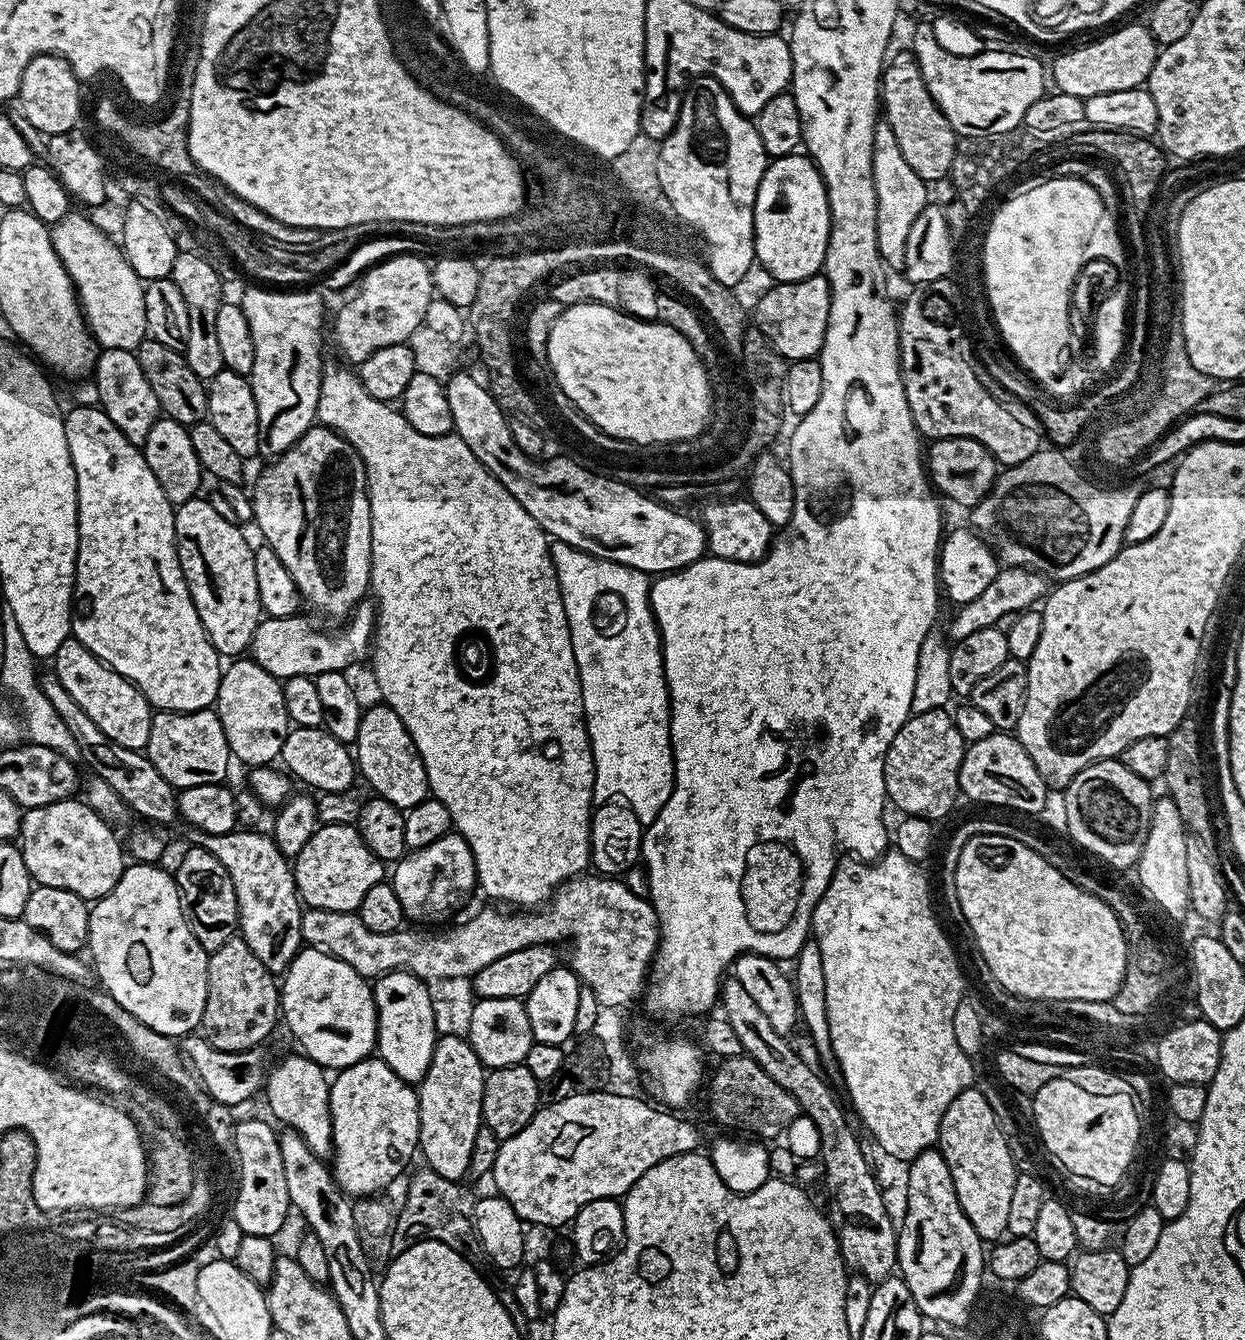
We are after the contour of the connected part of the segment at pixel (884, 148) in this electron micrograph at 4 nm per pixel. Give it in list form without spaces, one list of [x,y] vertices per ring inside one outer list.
[[[883,118],[877,119],[874,126],[874,144],[872,146],[872,181],[874,182],[874,194],[876,195],[876,241],[880,251],[880,259],[889,269],[903,269],[906,258],[906,238],[910,238],[910,229],[914,227],[914,221],[918,214],[929,204],[929,185],[906,162],[898,142],[894,139],[894,130],[890,130],[890,122]]]

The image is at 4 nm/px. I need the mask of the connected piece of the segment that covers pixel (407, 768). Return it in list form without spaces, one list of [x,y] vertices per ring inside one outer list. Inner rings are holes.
[[[376,702],[373,708],[363,709],[354,745],[354,759],[362,780],[386,802],[402,810],[409,810],[429,799],[428,775],[422,766],[422,758],[406,726],[402,726],[402,718],[398,718],[398,714],[394,714],[387,704]]]

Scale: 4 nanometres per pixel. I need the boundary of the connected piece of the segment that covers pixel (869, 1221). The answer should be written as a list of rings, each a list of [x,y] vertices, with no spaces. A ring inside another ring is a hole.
[[[735,978],[725,979],[720,986],[718,1004],[721,1009],[724,1007],[722,1009],[724,1019],[730,1022],[734,1034],[738,1034],[738,1042],[742,1042],[744,1047],[743,1055],[750,1057],[754,1062],[758,1062],[758,1066],[762,1066],[762,1070],[766,1070],[766,1074],[770,1074],[770,1078],[774,1078],[774,1082],[778,1082],[778,1086],[782,1086],[782,1090],[786,1090],[786,1094],[794,1094],[794,1102],[798,1102],[801,1113],[808,1116],[810,1122],[814,1122],[814,1126],[818,1126],[818,1138],[820,1139],[818,1164],[824,1167],[824,1184],[828,1187],[826,1215],[832,1221],[832,1229],[836,1235],[836,1241],[840,1247],[840,1256],[845,1265],[855,1275],[865,1276],[873,1282],[882,1281],[893,1275],[898,1268],[896,1263],[898,1228],[897,1225],[893,1224],[890,1214],[886,1214],[886,1206],[882,1206],[882,1194],[878,1190],[878,1182],[872,1173],[869,1157],[866,1152],[864,1156],[863,1150],[860,1149],[860,1140],[856,1137],[855,1130],[848,1125],[848,1120],[844,1117],[844,1112],[840,1109],[840,1104],[836,1101],[831,1086],[823,1080],[825,1077],[819,1071],[816,1073],[788,1045],[788,1042],[790,1042],[788,1036],[778,1034],[778,1030],[774,1030],[774,1026],[770,1026],[766,1014],[762,1014],[762,1010],[754,1002],[754,998],[750,998],[750,994],[747,993],[746,986],[742,986],[742,982],[738,982]]]

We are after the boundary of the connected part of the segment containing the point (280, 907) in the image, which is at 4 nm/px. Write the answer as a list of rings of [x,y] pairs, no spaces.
[[[191,826],[184,831],[191,847],[205,848],[207,852],[214,854],[214,858],[218,858],[218,862],[222,862],[222,866],[226,866],[226,874],[230,874],[230,882],[234,882],[234,894],[240,907],[239,935],[243,936],[246,946],[254,950],[254,955],[262,962],[262,966],[266,966],[266,970],[273,974],[283,974],[301,950],[304,917],[302,901],[296,891],[296,874],[289,857],[282,854],[282,850],[267,831],[237,830],[222,835],[208,835]]]

